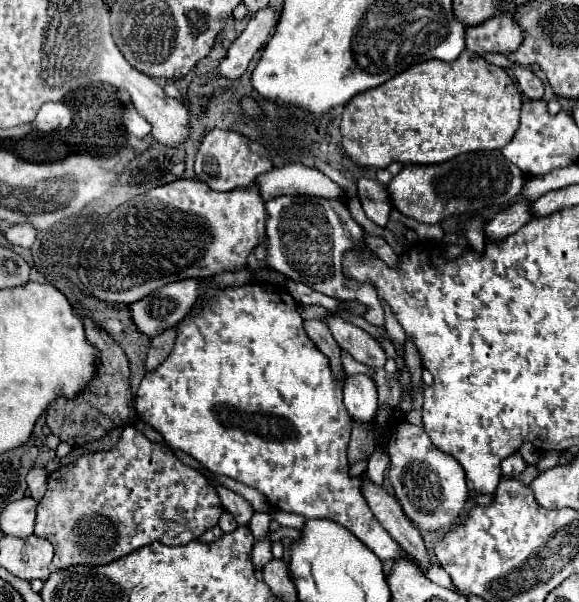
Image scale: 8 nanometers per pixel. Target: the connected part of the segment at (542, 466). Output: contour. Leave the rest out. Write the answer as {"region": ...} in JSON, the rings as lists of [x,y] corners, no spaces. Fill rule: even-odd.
{"region":[[[547,451],[547,453],[541,455],[541,459],[539,459],[539,463],[537,463],[537,469],[539,469],[539,471],[551,469],[551,467],[557,465],[557,461],[559,461],[559,453],[557,453],[557,451]]]}

